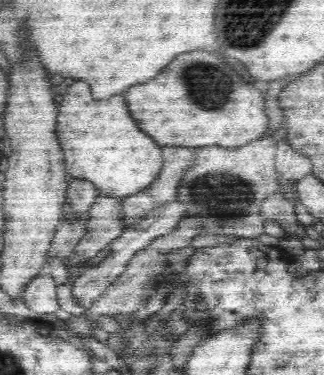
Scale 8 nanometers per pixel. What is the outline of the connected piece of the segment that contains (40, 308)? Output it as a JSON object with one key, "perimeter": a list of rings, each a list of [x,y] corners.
{"perimeter":[[[49,273],[40,274],[32,280],[24,292],[23,302],[30,310],[38,313],[58,312],[56,284]]]}

